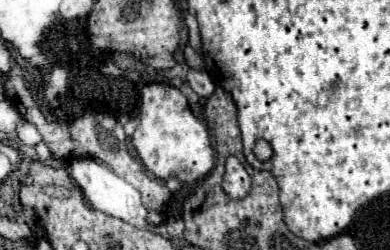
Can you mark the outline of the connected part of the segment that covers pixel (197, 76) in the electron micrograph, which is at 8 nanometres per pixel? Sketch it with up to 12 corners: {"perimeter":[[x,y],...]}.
{"perimeter":[[188,71],[188,83],[200,97],[210,97],[216,85],[206,71]]}

